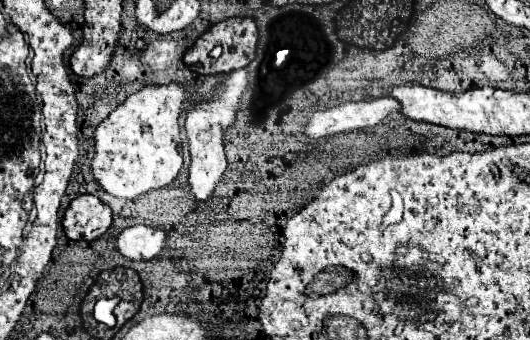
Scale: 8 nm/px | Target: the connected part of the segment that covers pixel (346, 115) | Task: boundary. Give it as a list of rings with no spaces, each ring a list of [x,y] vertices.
[[[379,97],[371,101],[357,101],[357,103],[343,103],[331,109],[321,109],[313,113],[313,117],[307,121],[303,131],[319,139],[319,135],[335,135],[355,129],[373,127],[379,121],[383,121],[391,113],[399,113],[401,103],[393,97]]]

